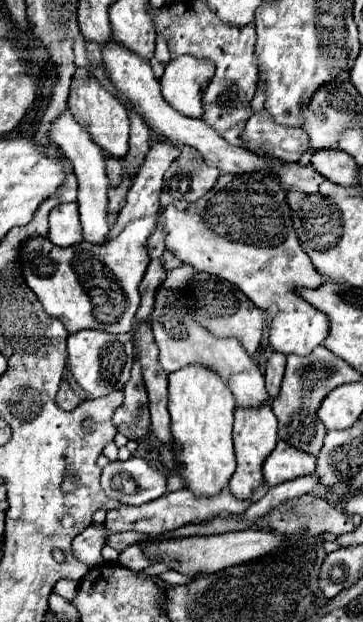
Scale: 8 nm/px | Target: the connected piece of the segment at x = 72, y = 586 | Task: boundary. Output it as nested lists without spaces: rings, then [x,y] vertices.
[[[62,579],[54,585],[54,593],[62,595],[66,601],[72,601],[78,593],[78,583],[76,581],[68,581],[68,579]]]

